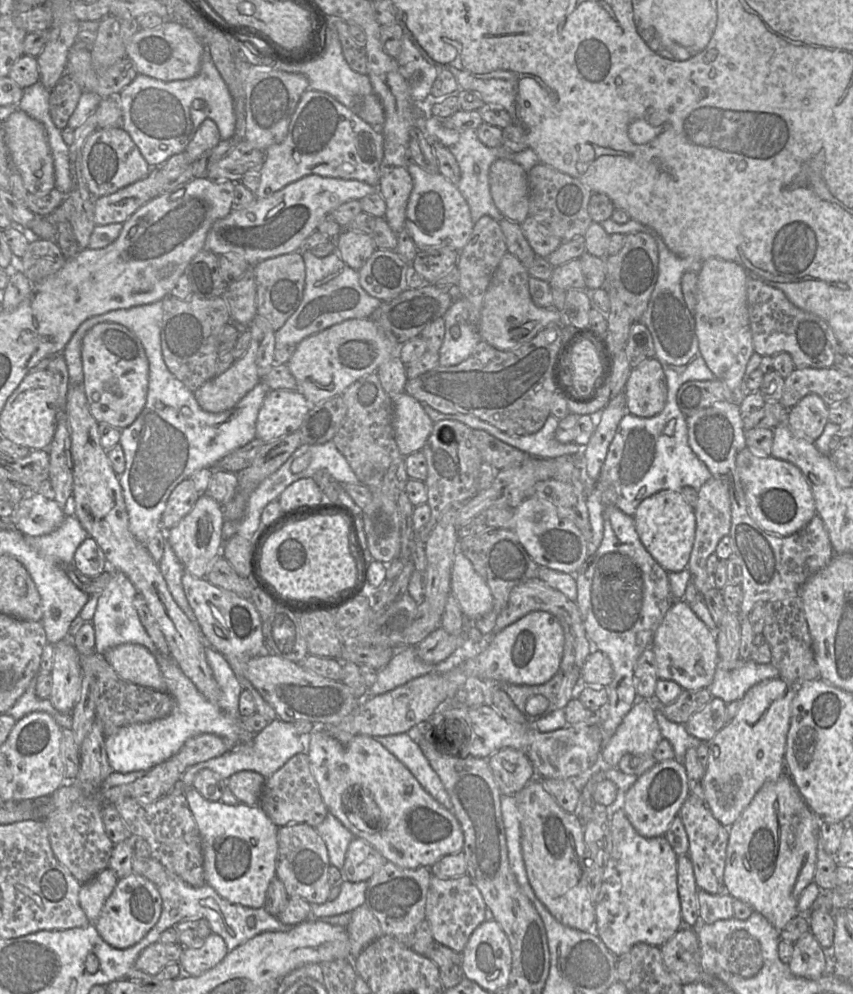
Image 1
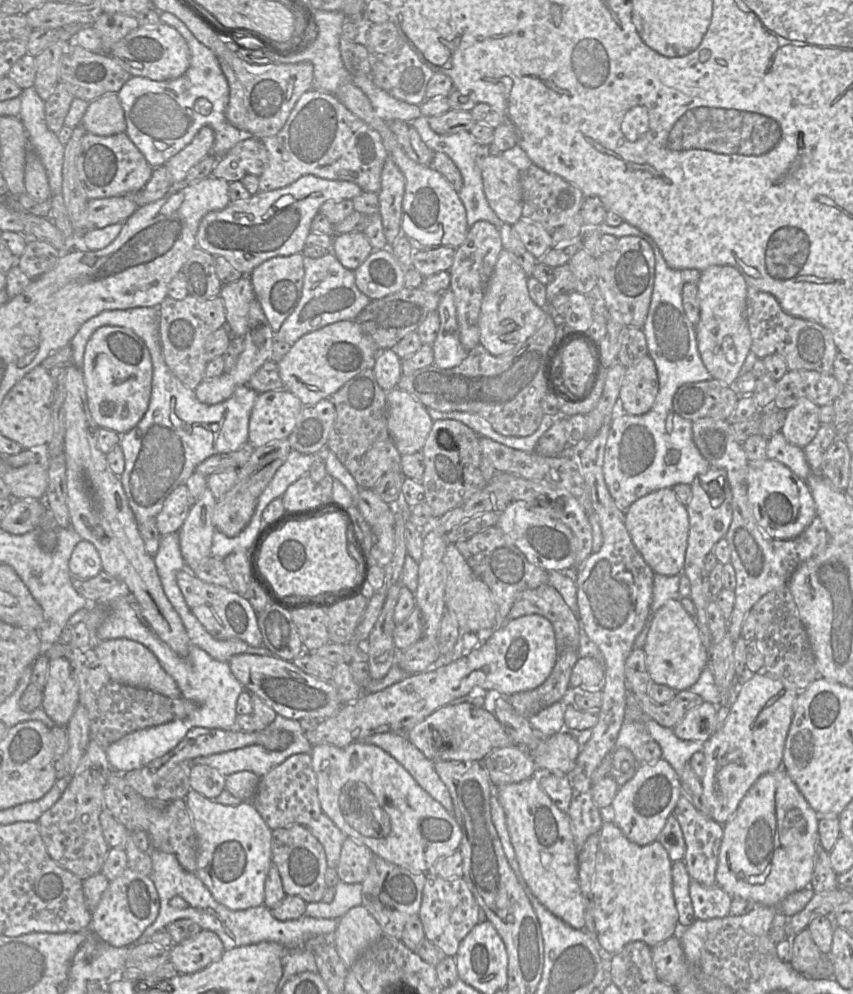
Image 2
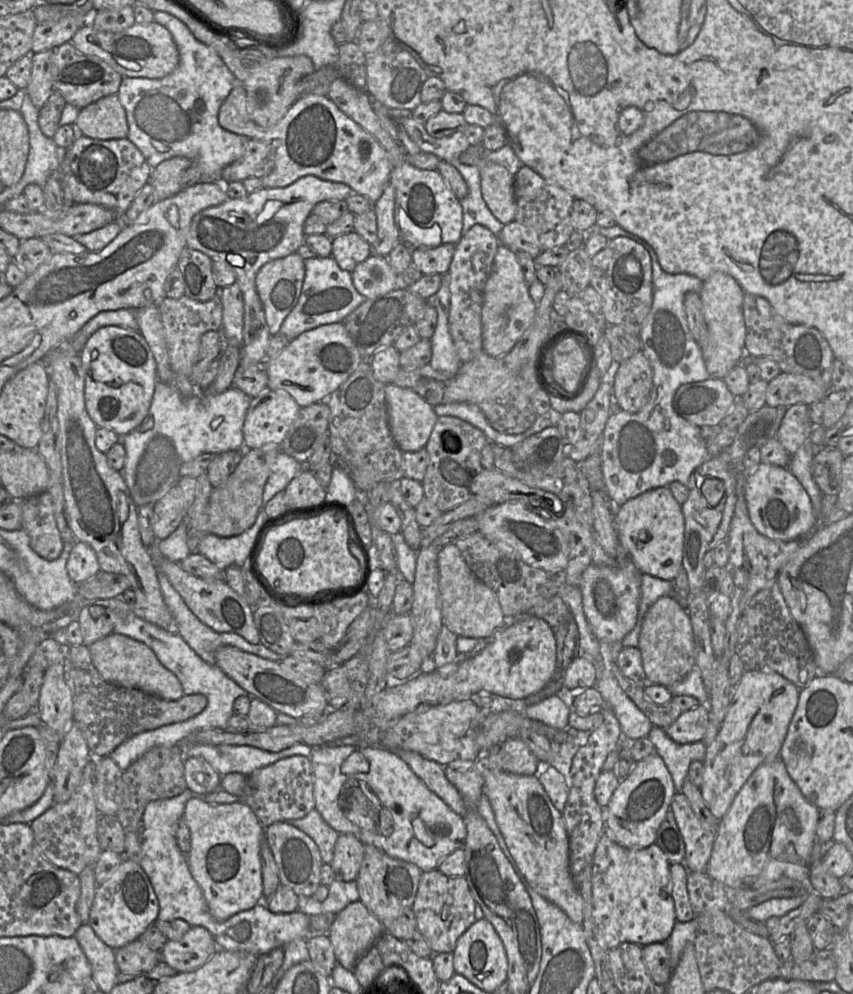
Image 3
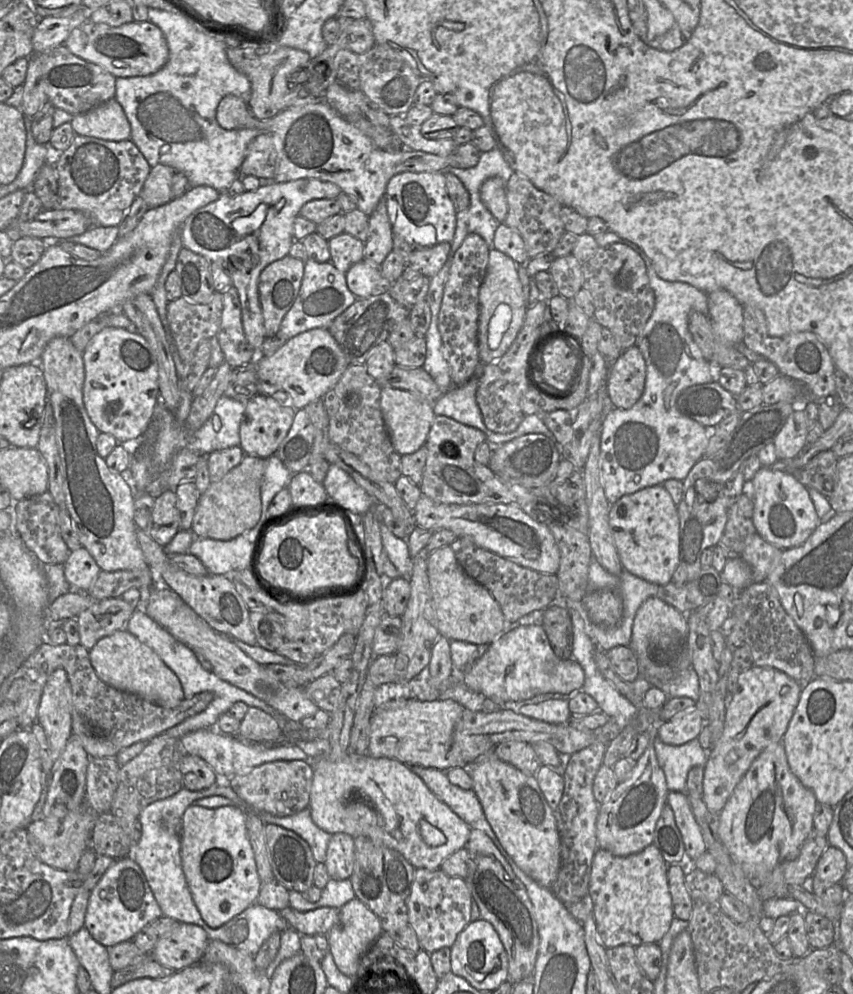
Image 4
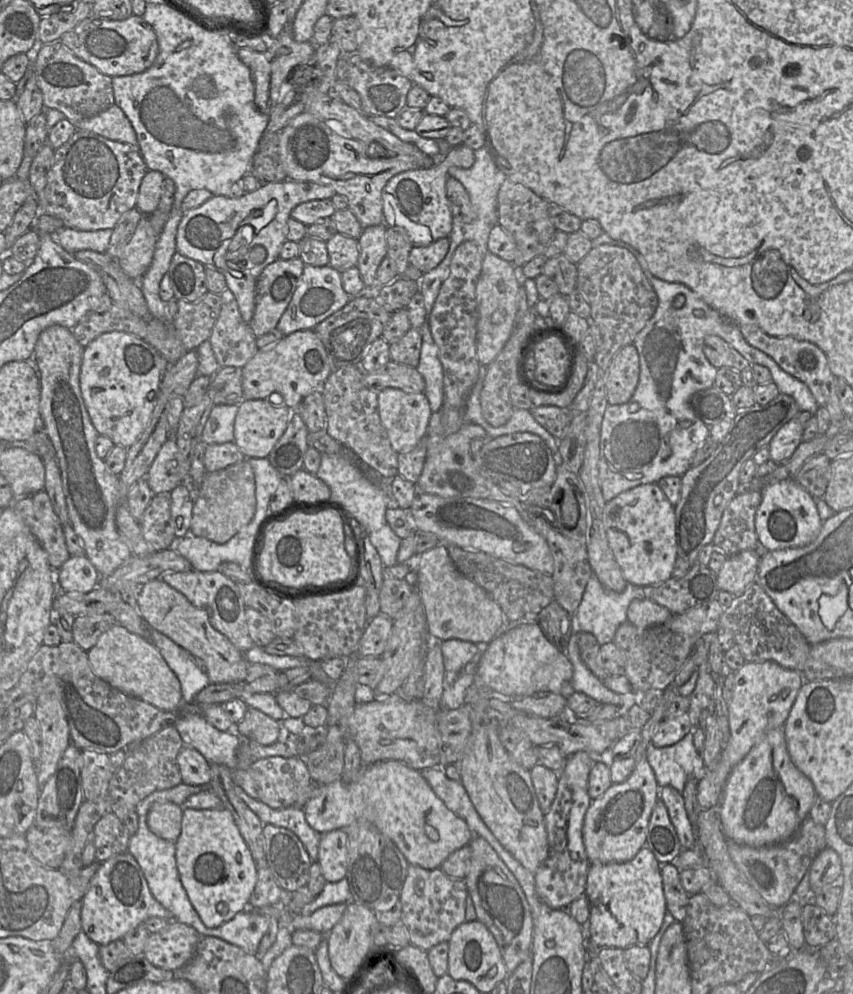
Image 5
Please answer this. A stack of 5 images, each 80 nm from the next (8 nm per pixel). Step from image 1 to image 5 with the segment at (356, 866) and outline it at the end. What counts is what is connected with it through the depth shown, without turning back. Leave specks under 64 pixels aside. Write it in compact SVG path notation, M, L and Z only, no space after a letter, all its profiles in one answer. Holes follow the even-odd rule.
M336 829L321 834L317 862L326 882L338 882L346 876L347 833Z

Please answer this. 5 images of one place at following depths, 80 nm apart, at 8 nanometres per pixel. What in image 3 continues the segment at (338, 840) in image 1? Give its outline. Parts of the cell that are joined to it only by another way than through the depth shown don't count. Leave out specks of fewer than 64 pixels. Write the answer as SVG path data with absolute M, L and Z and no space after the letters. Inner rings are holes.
M313 809L305 817L285 821L306 833L317 844L323 864L330 864L339 833L330 827L320 813Z

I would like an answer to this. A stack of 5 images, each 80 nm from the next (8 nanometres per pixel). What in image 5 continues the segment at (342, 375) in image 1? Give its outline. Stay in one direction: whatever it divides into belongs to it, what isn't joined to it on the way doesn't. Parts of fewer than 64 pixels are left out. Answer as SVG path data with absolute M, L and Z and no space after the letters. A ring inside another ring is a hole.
M298 330L268 348L258 350L242 367L243 399L267 399L271 393L276 392L282 396L283 406L295 411L304 397L315 390L321 390L333 370L332 361L315 331Z

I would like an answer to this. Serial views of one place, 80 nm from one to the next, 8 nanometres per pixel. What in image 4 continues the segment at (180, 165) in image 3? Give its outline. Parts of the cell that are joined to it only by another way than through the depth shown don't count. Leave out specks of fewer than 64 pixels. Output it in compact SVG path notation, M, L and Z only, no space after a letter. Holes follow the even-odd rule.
M162 164L151 168L139 195L148 209L162 206L172 200L172 179L175 173L179 172Z

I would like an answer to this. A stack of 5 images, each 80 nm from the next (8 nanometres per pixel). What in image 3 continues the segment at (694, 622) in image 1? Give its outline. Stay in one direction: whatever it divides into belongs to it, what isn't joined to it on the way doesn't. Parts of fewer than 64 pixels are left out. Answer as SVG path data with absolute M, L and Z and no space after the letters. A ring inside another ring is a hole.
M670 596L660 597L643 618L638 649L649 685L658 684L669 688L682 681L696 666L692 623L686 609Z

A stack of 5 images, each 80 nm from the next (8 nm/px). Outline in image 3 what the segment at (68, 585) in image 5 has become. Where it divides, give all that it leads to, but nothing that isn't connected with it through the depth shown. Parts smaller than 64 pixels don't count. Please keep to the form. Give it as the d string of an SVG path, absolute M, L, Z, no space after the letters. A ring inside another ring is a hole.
M85 542L73 544L66 564L67 573L75 585L94 577L100 566L95 551Z

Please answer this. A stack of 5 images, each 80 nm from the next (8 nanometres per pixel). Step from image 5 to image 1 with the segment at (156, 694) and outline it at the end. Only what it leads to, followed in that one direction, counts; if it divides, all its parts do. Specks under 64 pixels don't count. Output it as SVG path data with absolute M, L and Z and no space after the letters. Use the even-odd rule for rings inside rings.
M120 644L104 653L105 660L122 679L166 692L166 683L155 657L144 646Z

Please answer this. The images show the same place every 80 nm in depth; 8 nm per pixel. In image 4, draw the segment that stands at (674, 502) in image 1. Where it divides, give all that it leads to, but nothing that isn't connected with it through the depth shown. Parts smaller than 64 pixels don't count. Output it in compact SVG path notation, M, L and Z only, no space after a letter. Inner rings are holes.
M663 485L645 487L610 505L609 525L623 569L657 585L669 583L680 565L677 505Z

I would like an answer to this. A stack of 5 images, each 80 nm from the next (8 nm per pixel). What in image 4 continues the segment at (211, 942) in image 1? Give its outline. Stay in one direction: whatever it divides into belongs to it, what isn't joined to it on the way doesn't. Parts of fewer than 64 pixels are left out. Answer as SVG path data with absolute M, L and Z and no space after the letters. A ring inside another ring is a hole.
M180 922L168 936L159 937L149 955L160 964L181 971L201 963L209 942L202 927Z

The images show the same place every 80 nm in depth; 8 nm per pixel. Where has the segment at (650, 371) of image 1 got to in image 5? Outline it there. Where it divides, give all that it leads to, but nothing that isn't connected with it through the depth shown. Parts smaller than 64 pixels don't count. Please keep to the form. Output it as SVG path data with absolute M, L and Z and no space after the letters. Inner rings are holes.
M634 344L619 349L608 367L605 383L608 404L627 403L636 389L639 373L639 355Z

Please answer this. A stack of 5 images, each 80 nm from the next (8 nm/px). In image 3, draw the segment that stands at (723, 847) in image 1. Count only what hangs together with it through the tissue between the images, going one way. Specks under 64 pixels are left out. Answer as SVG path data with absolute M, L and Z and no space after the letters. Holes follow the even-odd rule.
M676 793L670 809L685 843L684 866L688 872L706 873L717 831L695 815L683 793Z

